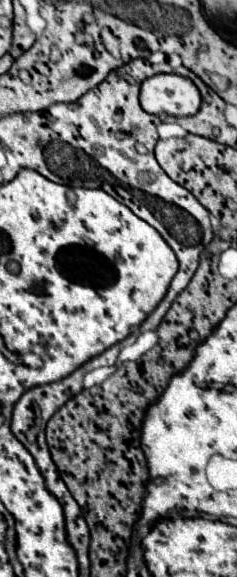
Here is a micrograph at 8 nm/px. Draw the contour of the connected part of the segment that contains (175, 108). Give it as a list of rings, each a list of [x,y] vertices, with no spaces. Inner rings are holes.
[[[156,74],[140,86],[140,106],[154,116],[192,116],[200,102],[198,88],[178,74]]]

